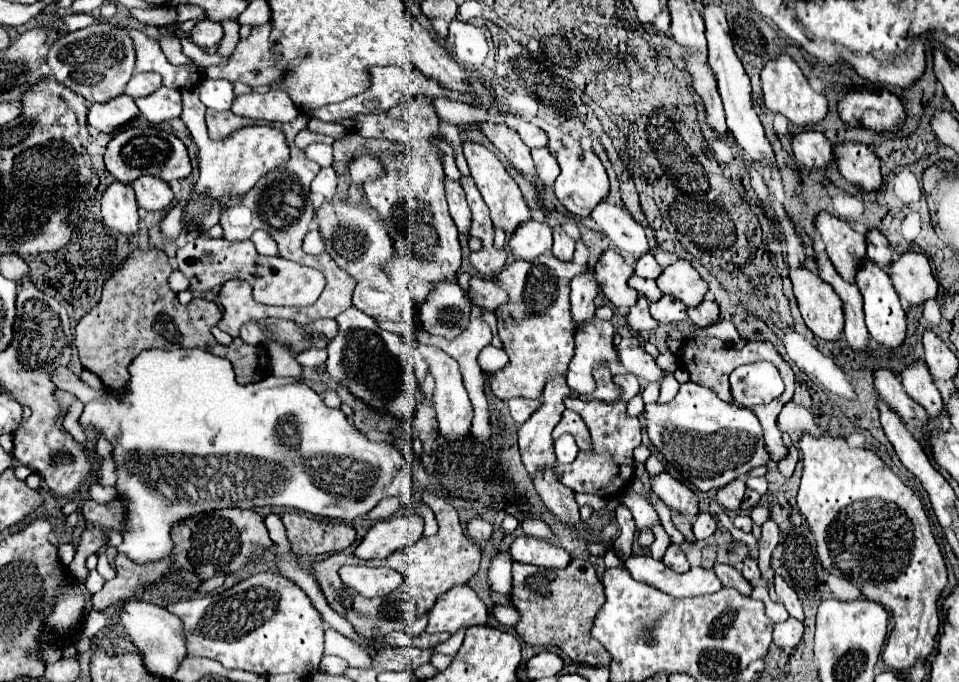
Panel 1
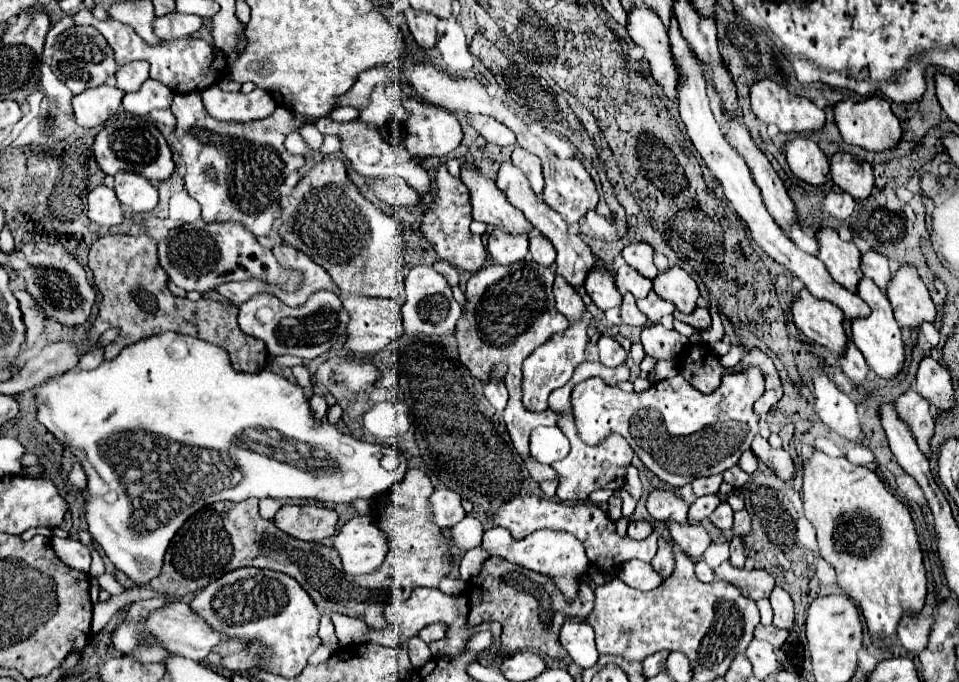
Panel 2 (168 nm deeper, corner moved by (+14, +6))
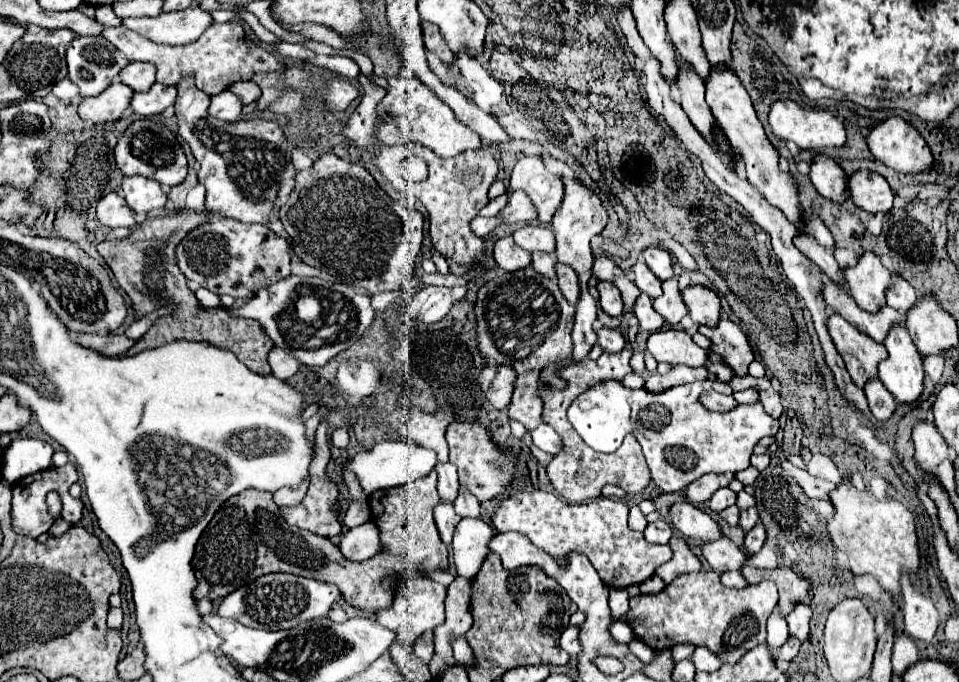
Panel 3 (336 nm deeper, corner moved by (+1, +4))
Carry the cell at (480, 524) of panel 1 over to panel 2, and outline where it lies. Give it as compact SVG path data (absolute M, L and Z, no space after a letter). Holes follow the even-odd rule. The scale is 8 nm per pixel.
M435 486L433 494L429 496L429 508L431 508L431 522L443 532L465 518L459 494L449 490L447 486Z

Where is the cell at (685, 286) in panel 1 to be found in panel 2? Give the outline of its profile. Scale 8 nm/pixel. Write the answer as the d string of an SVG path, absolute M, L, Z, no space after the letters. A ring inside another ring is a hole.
M673 266L667 272L659 274L657 280L653 280L653 290L663 300L673 302L675 308L683 314L691 314L699 298L697 282L679 266Z

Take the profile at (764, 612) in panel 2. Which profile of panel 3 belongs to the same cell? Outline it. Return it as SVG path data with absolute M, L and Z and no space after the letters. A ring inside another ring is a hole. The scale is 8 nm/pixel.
M775 606L768 618L768 644L776 650L788 640L788 624L780 614L780 606Z

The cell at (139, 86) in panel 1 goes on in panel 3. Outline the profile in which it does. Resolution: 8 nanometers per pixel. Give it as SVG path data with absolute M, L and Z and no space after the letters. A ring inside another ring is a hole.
M130 62L120 74L118 80L130 86L134 92L146 92L156 82L156 70L150 62Z

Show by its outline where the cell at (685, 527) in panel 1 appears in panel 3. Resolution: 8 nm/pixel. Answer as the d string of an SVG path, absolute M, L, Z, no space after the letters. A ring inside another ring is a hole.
M720 536L714 542L702 544L702 556L708 560L708 564L714 568L714 572L740 570L740 566L746 560L746 552L736 548L736 544L726 536Z

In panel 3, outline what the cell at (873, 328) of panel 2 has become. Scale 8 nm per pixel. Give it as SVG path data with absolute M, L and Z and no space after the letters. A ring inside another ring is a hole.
M894 324L884 342L888 358L878 364L878 378L900 402L914 402L922 394L922 356L904 324Z

